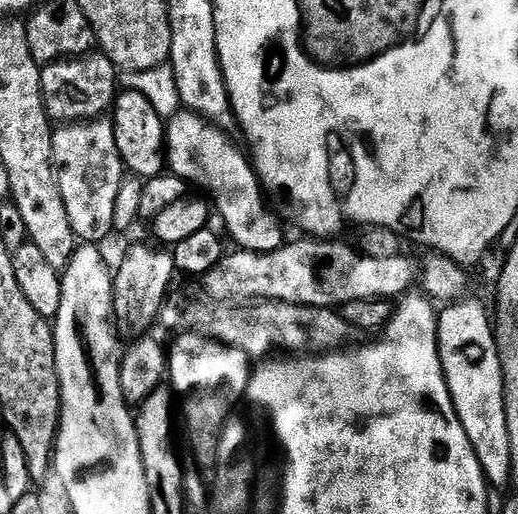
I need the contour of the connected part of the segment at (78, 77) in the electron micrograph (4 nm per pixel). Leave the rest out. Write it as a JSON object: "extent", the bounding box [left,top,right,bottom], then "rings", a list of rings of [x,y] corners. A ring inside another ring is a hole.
{"extent":[42,52,119,124],"rings":[[[101,52],[61,58],[42,67],[42,99],[46,115],[54,124],[73,124],[105,115],[113,107],[119,90],[119,67]]]}

